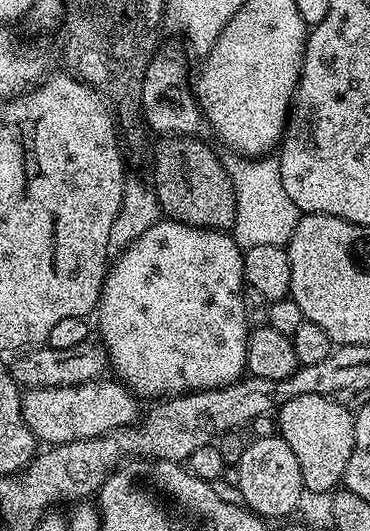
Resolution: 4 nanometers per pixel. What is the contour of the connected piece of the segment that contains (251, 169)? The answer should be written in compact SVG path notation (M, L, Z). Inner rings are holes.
M235 154L220 156L226 174L230 174L236 199L234 226L230 235L241 249L250 246L284 246L294 234L302 215L290 194L282 186L282 170L276 158L245 158Z

